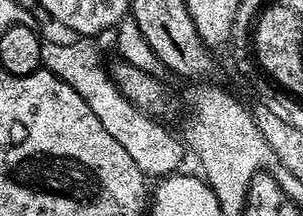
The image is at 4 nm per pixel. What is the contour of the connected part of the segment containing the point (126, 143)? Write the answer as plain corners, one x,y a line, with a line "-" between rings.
77,42
81,44
49,44
41,45
41,63
51,74
55,74
99,118
99,123
107,129
107,134
127,150
128,156
135,161
135,166
147,177
164,178
174,175
177,168
187,157
187,148
180,139
177,140
160,124
160,119
154,118
150,113
139,110
131,101
117,89
117,83
113,80
107,64
101,61
101,52
93,45
93,42

